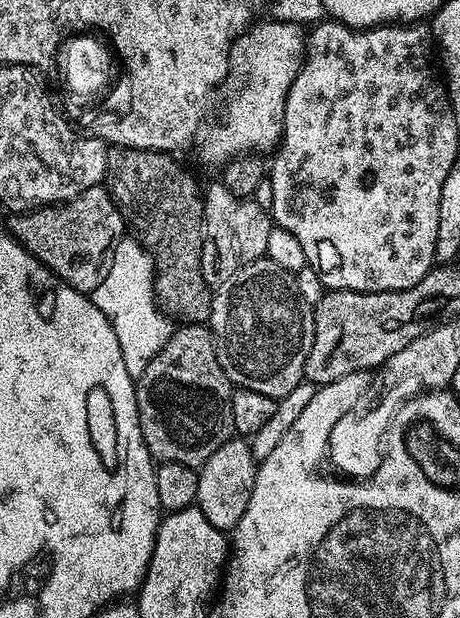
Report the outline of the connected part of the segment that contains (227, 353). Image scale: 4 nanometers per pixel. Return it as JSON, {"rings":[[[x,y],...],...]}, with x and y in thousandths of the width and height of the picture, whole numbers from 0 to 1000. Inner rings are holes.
{"rings":[[[583,414],[524,432],[507,451],[465,469],[454,531],[472,587],[504,625],[604,646],[661,615],[663,581],[685,540],[680,500],[659,489],[641,442],[607,432]]]}

